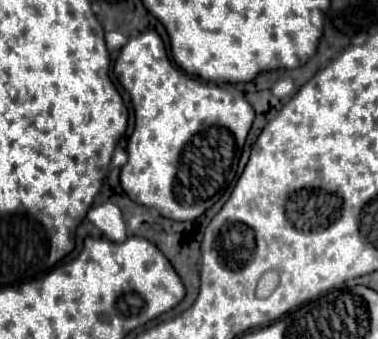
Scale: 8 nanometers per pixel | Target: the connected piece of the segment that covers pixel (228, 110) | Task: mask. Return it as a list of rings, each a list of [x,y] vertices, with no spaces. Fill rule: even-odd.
[[[145,31],[141,35],[137,35],[135,39],[131,39],[119,53],[117,61],[115,61],[115,67],[113,67],[113,73],[117,75],[119,83],[129,91],[131,95],[131,103],[133,103],[133,111],[135,111],[135,129],[133,129],[133,135],[129,137],[129,143],[127,143],[127,163],[121,167],[121,187],[123,191],[129,195],[129,199],[133,199],[135,203],[141,203],[145,207],[153,207],[157,209],[163,217],[167,219],[173,219],[173,221],[193,221],[197,217],[201,217],[223,193],[225,189],[231,185],[231,181],[235,179],[237,175],[237,165],[239,165],[239,157],[241,157],[241,151],[243,151],[243,145],[245,145],[245,139],[247,139],[247,133],[251,129],[251,123],[255,119],[255,111],[253,107],[245,101],[245,99],[233,99],[231,93],[215,83],[205,83],[205,81],[199,81],[199,79],[193,79],[189,75],[185,75],[183,71],[175,69],[171,65],[171,61],[167,59],[167,51],[165,51],[165,45],[161,41],[161,37],[157,35],[157,31]]]

